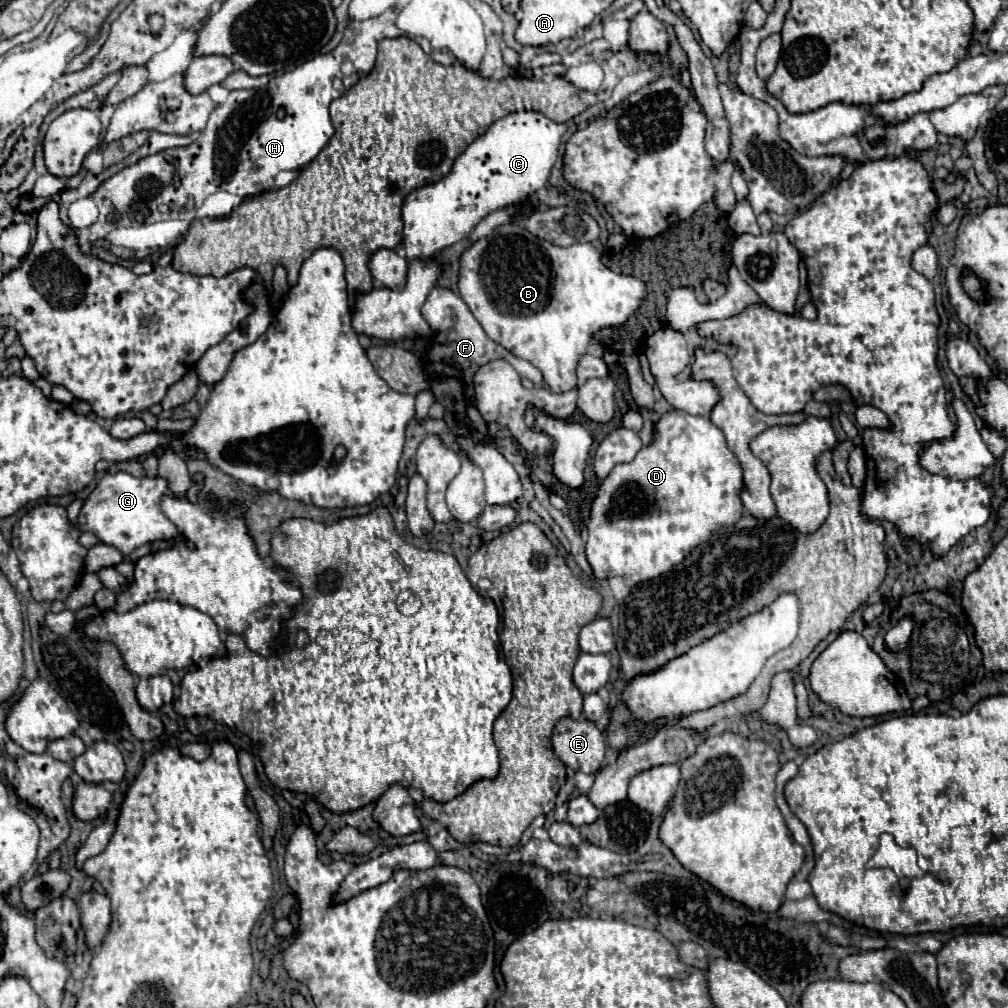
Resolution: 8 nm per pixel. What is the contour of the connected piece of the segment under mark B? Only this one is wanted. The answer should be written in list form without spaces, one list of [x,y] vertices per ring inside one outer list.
[[[521,224],[497,226],[489,236],[477,240],[461,256],[459,294],[483,326],[485,334],[523,360],[529,360],[543,374],[553,392],[569,392],[577,386],[577,364],[585,354],[589,338],[601,328],[623,324],[645,300],[647,288],[637,278],[615,274],[601,262],[601,252],[593,242],[577,242],[561,248],[539,240]]]

